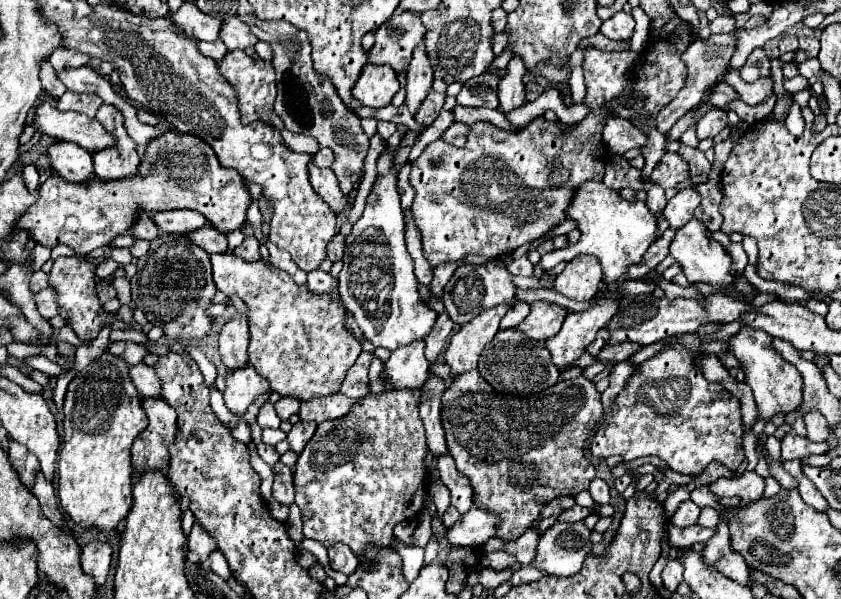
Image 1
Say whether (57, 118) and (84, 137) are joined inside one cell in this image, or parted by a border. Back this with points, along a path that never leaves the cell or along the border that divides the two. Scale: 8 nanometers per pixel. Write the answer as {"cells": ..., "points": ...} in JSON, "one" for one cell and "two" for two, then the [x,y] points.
{"cells":"one","points":[[78,136]]}

